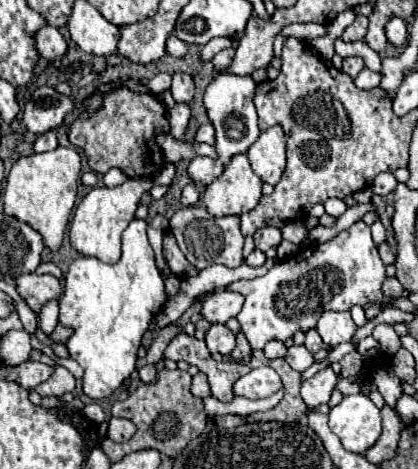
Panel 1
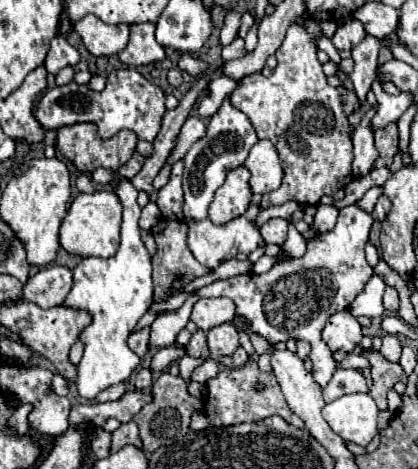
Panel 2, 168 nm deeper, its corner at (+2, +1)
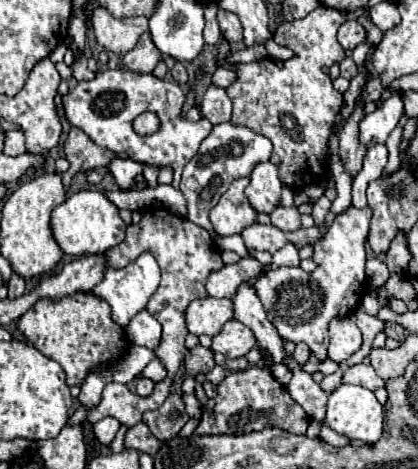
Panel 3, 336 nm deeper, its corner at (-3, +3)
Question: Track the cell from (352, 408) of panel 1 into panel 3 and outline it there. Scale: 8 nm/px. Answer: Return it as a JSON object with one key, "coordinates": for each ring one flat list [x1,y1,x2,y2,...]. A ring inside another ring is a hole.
{"coordinates":[[342,384,328,398,326,424,338,434,348,436,350,440,362,440,368,444,378,442,382,436,382,422,384,422,384,406,376,400,372,390,366,390,362,386]]}

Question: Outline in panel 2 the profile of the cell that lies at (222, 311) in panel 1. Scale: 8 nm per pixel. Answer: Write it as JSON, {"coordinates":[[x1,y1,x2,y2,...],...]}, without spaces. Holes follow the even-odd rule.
{"coordinates":[[199,298,193,306,193,312,191,312,191,322,197,324,199,330,207,332,219,324,225,324,225,322,231,322,235,316,235,304,229,300,229,298]]}

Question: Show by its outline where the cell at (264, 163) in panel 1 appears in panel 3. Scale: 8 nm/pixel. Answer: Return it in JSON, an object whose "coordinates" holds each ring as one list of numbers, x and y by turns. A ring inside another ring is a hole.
{"coordinates":[[270,160,258,162,250,174,250,184,246,186,246,196,256,212,272,212,280,200,282,182,278,178,278,166]]}

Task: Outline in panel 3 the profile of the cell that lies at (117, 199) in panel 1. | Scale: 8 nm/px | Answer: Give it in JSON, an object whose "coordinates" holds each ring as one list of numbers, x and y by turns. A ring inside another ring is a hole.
{"coordinates":[[80,190,72,194,64,204,54,208,50,224,58,246,70,256,102,254,108,248,118,246,124,240,126,232,126,224,120,218,120,210,98,190]]}

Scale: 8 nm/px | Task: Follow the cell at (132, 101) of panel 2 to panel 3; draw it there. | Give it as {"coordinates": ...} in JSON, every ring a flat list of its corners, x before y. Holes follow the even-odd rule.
{"coordinates":[[116,68,100,72,90,82,78,82,68,94,60,96,60,106,64,110,66,120,84,130,90,140,102,148,114,152,126,152,132,160,152,166,172,166,174,182,172,186,180,186,180,174,184,166,190,162,194,152,198,152,202,140,210,134,212,124,192,124,180,118,180,110,184,104,184,92,176,82,160,80,154,74,140,74,128,68],[142,112,154,112,160,118,160,130,150,136,138,136,132,130,132,122]]}

